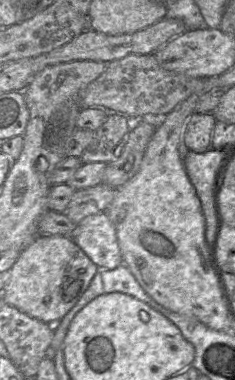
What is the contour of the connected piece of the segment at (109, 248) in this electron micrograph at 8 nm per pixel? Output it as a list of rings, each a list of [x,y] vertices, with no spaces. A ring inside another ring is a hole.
[[[106,212],[84,218],[70,237],[100,270],[115,269],[123,263],[116,230]]]

